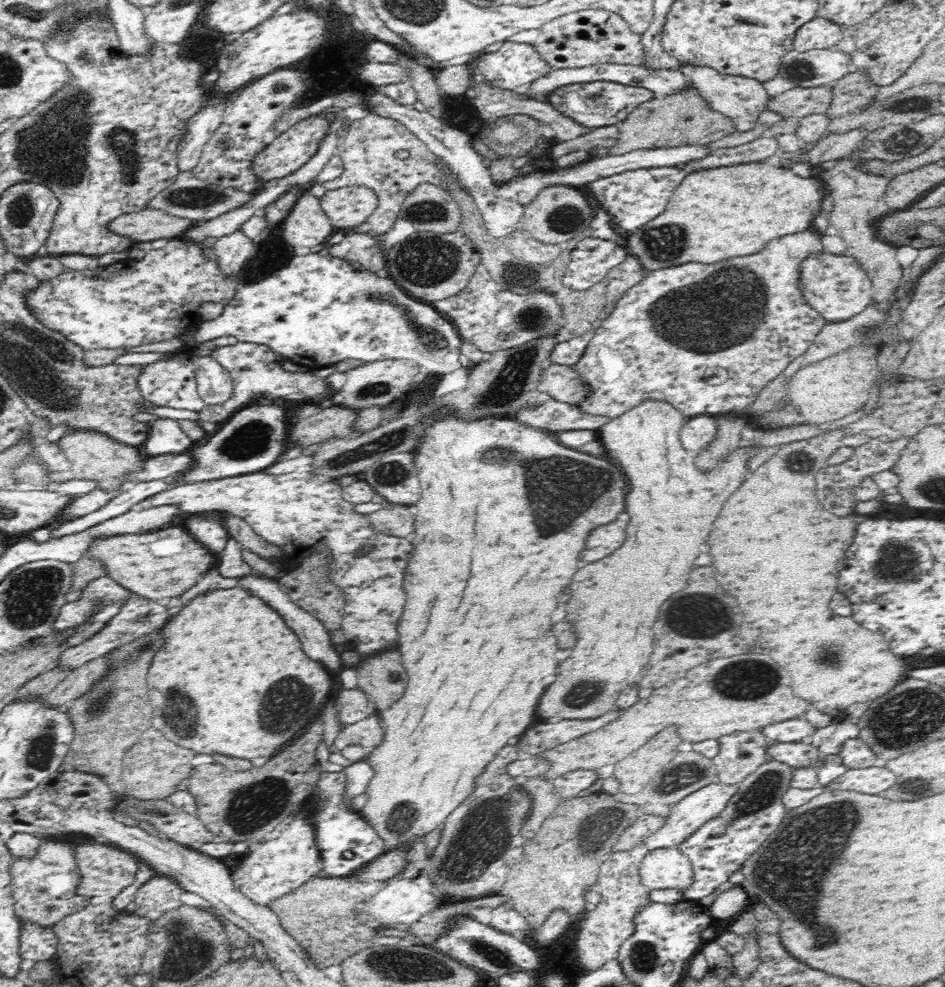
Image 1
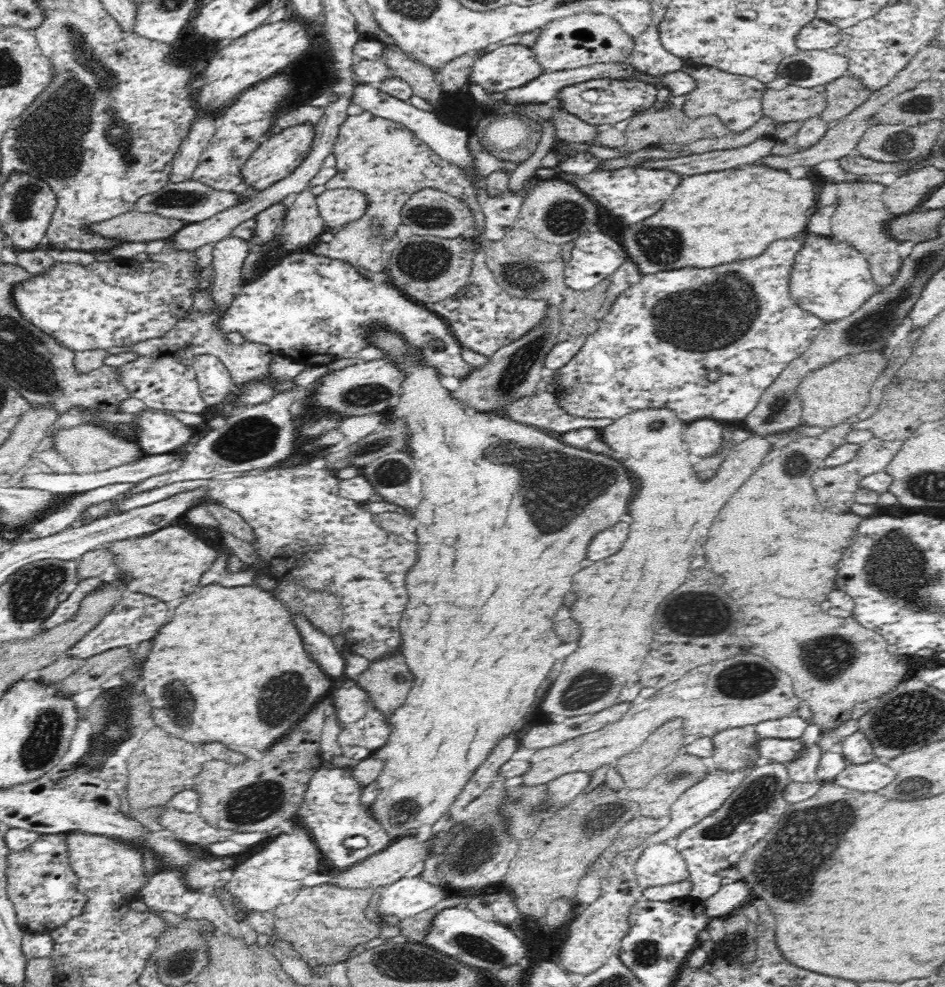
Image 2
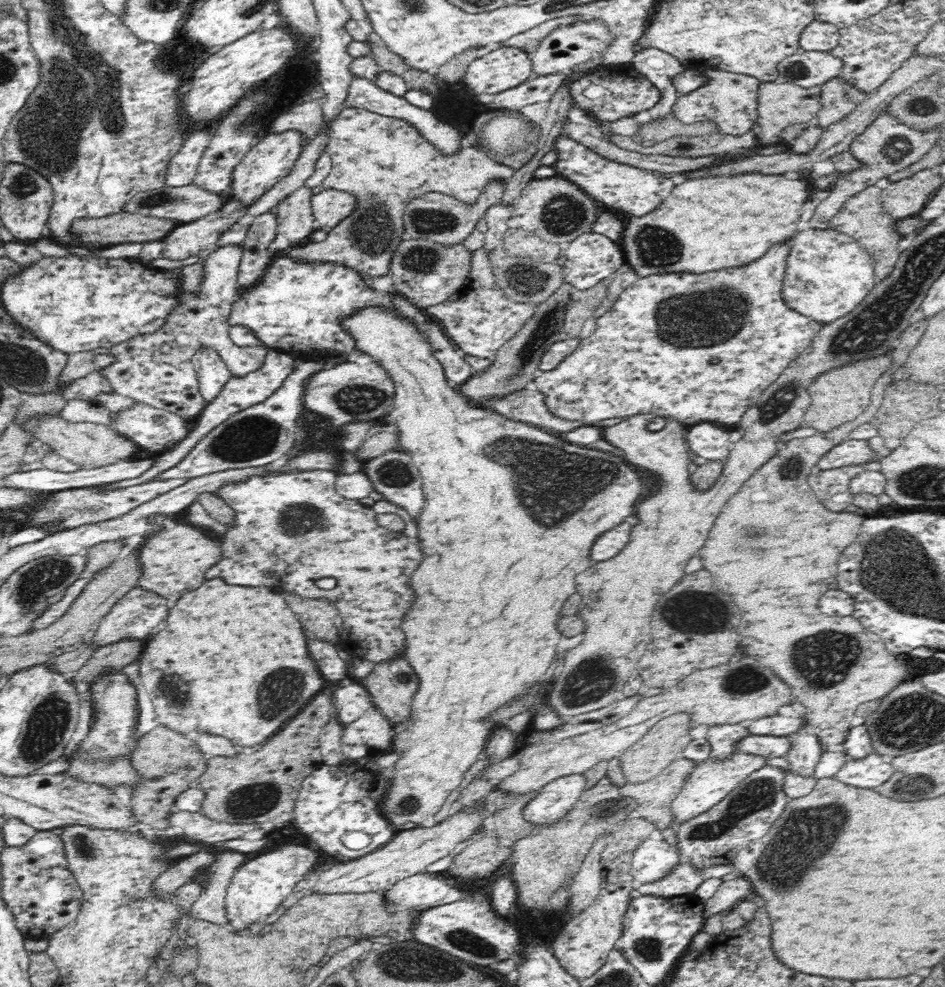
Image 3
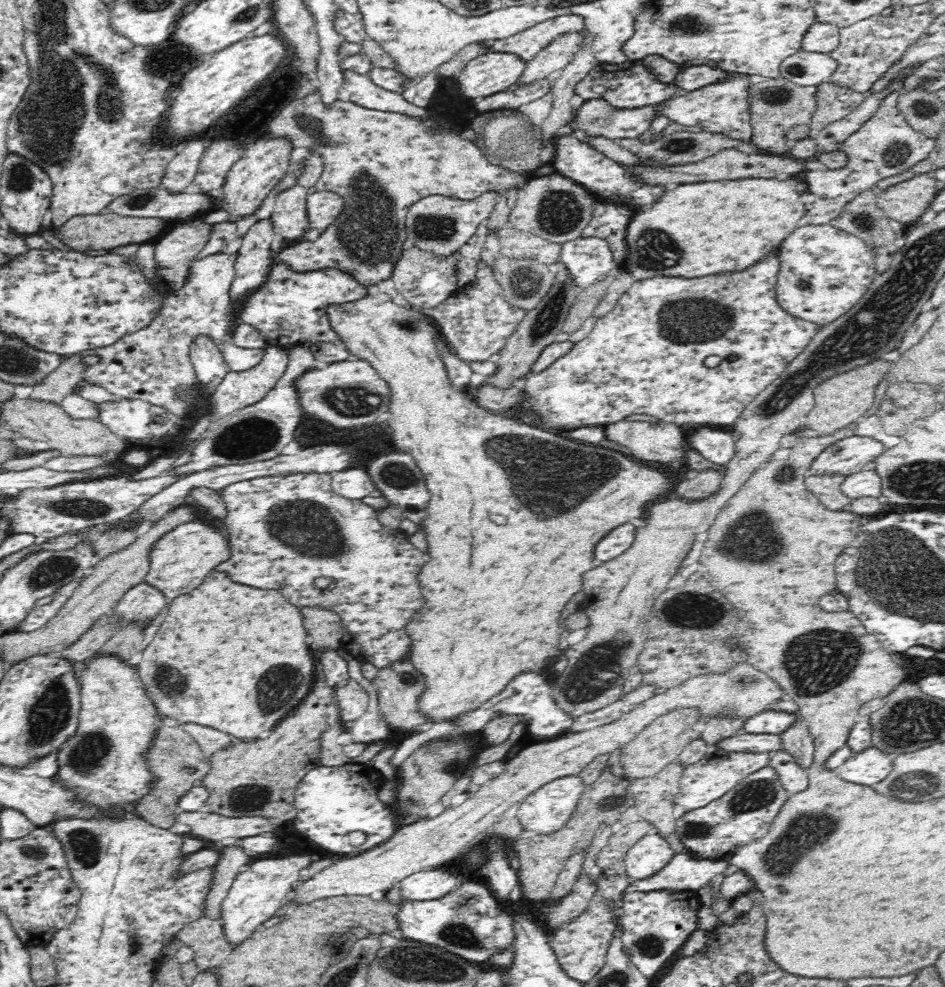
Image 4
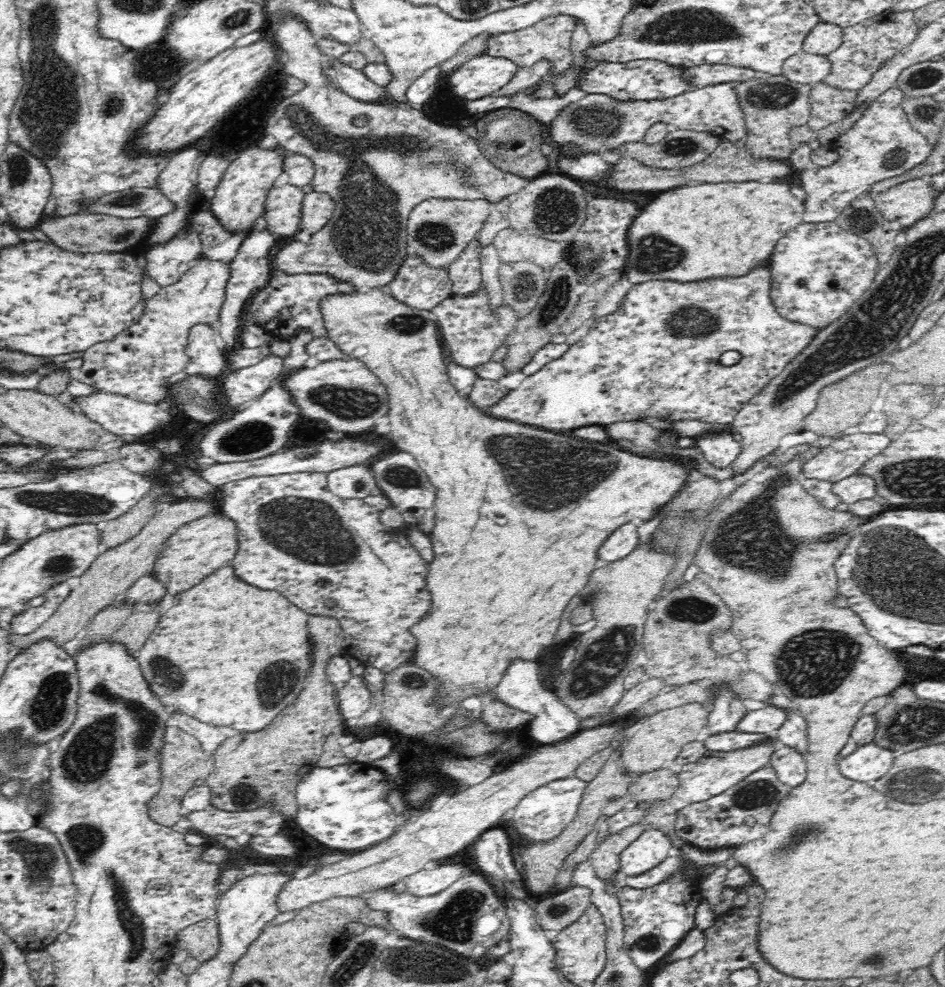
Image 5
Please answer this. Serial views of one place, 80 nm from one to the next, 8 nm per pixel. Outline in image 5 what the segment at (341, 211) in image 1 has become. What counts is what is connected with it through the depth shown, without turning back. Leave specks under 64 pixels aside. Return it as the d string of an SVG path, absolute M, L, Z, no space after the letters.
M308 192L302 201L301 230L321 231L334 214L337 202L324 192Z

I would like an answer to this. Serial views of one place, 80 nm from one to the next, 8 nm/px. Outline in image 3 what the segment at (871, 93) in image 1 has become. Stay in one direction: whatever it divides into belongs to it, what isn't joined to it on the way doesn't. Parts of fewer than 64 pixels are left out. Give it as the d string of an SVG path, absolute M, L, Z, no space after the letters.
M838 76L821 87L822 108L817 112L817 124L824 129L848 116L867 98L867 93Z

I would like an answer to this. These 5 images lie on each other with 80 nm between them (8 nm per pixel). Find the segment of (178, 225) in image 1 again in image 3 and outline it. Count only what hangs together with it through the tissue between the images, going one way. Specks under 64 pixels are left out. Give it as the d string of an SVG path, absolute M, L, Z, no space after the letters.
M126 210L121 213L108 215L97 219L76 219L71 224L71 232L81 240L88 242L96 248L114 246L114 244L124 244L124 242L152 242L153 240L163 240L180 223L176 220L168 220L152 215L138 214Z

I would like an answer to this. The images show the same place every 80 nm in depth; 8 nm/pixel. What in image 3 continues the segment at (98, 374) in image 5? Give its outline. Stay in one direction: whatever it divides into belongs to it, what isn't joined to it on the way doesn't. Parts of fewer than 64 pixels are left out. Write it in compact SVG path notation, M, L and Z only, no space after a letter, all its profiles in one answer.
M222 244L214 248L204 263L205 274L198 296L186 292L182 304L170 314L160 332L136 336L110 347L110 354L118 362L104 369L104 375L116 393L181 417L196 418L207 402L200 394L197 373L191 362L195 352L214 349L234 378L248 376L264 366L270 348L264 344L240 347L229 336L227 320L233 305L239 300L237 276L242 255L242 244Z

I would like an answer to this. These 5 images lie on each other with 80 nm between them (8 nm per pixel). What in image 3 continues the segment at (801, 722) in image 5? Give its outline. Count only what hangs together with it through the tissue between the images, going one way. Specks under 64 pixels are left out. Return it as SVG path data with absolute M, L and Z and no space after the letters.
M804 729L796 731L789 736L791 747L785 756L788 759L788 769L793 776L812 778L815 773L817 762L824 752L819 743L819 738L814 737Z

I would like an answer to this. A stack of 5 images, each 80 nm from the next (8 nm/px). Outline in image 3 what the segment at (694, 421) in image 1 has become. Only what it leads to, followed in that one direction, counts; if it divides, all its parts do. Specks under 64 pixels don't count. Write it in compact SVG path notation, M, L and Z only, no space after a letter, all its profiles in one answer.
M712 422L688 426L686 434L690 448L700 456L725 461L730 447L729 432Z

